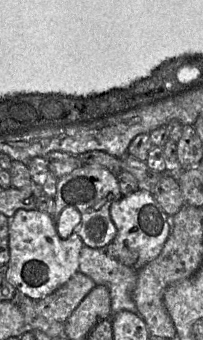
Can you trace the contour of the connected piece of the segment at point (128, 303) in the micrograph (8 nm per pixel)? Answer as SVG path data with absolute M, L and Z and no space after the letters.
M84 246L79 257L79 272L90 277L96 285L108 288L111 298L111 315L120 311L138 314L132 292L137 271L109 257L103 249Z

